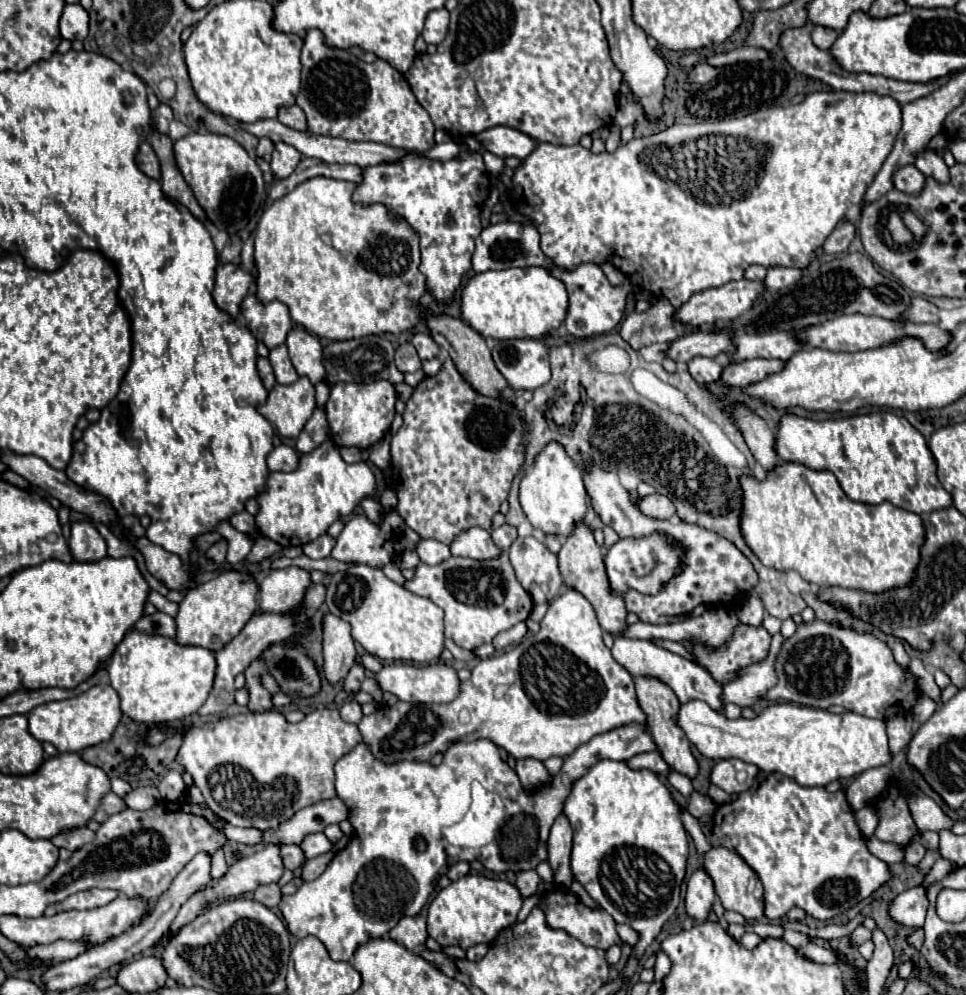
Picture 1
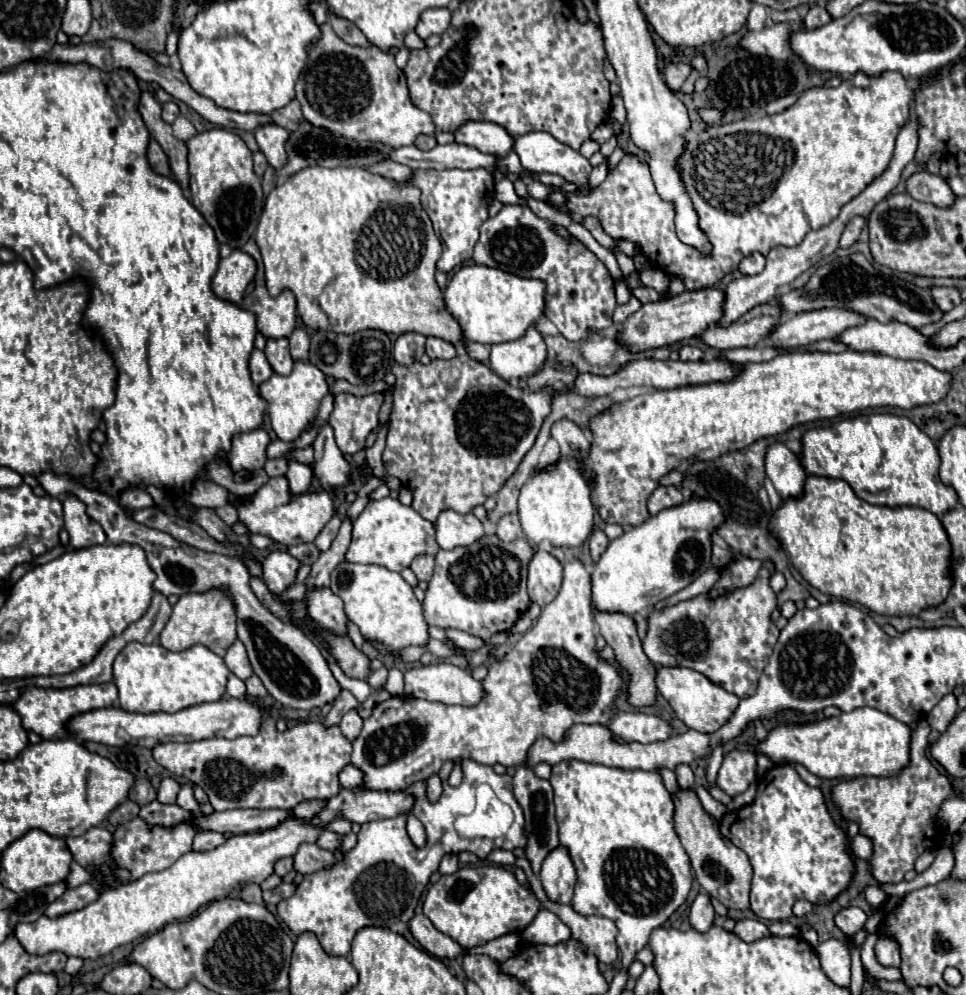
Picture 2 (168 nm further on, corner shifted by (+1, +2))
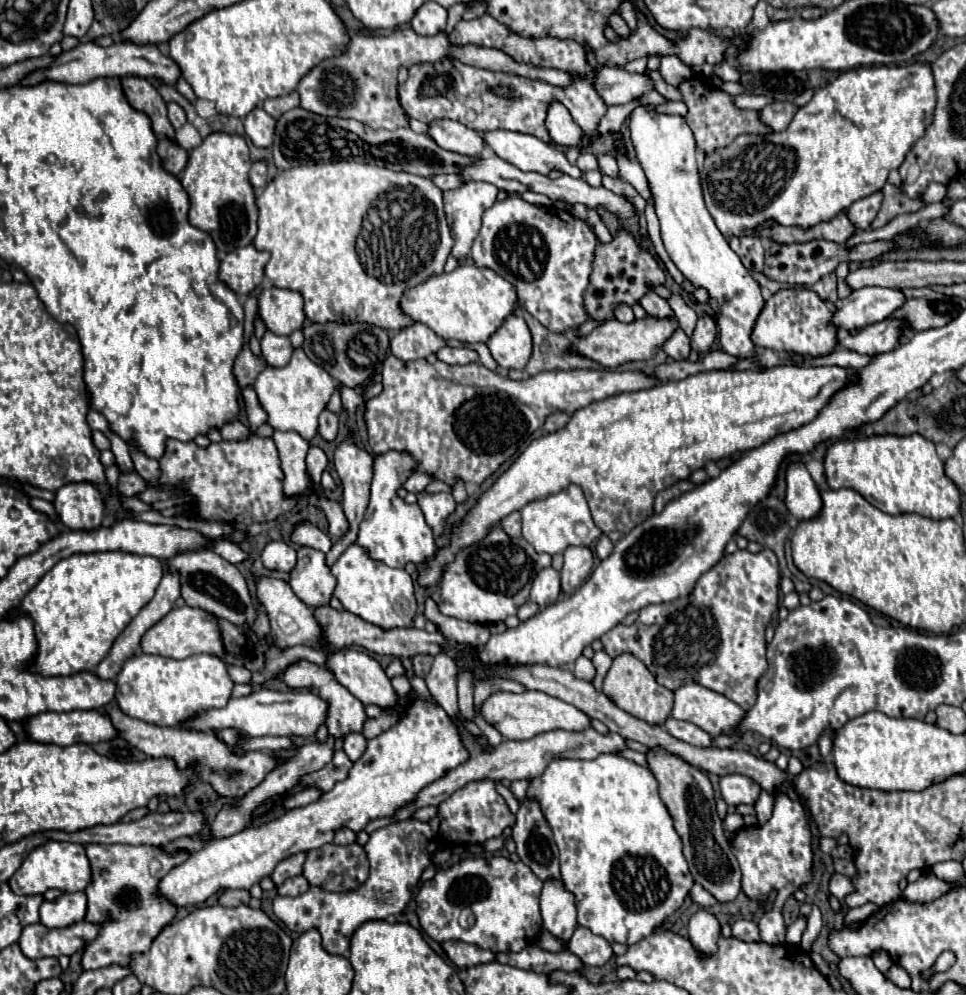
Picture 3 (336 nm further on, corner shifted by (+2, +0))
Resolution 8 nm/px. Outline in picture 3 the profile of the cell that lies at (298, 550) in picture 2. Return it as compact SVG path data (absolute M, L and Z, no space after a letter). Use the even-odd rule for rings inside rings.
M301 546L297 550L297 566L291 570L289 584L309 608L327 606L333 598L335 578L325 564L325 554L315 548Z

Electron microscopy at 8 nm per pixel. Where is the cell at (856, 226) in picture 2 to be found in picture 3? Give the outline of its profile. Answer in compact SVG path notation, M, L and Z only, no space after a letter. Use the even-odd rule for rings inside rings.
M875 192L867 198L861 198L857 200L855 204L851 204L847 208L847 218L851 218L851 224L855 226L857 232L863 232L869 228L869 224L873 222L879 206L881 206L881 200L883 200L883 194L881 192Z

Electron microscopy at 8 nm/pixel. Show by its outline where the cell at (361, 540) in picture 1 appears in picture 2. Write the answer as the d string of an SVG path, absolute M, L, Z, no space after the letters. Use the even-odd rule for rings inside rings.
M382 498L382 500L370 500L364 508L364 512L354 520L352 530L352 544L346 552L348 562L358 564L380 564L388 570L400 572L410 566L410 562L416 556L430 554L436 556L440 546L434 538L434 524L426 518L422 518L412 506L404 506L400 500Z

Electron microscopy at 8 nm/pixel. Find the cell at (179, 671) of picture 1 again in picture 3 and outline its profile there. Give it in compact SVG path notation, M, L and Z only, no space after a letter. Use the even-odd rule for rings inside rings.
M137 654L125 660L115 684L117 706L123 714L157 726L177 726L199 710L223 708L229 702L233 688L225 662L211 654L199 654L185 660Z

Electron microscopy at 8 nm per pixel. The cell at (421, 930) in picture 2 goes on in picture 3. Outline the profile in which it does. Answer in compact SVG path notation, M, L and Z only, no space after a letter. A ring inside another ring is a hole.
M451 940L451 942L441 942L441 948L445 950L445 954L449 956L449 960L459 966L459 968L469 968L469 966L477 966L483 962L493 962L495 954L489 950L481 950L473 944L467 942L459 942L459 940Z

